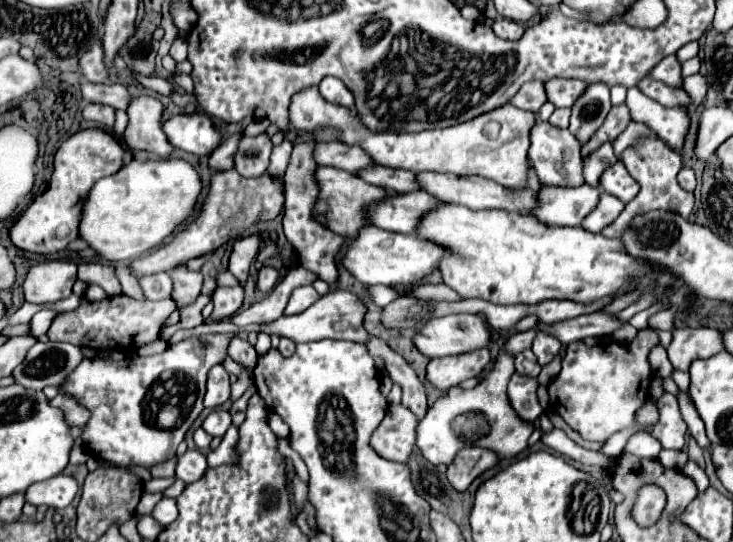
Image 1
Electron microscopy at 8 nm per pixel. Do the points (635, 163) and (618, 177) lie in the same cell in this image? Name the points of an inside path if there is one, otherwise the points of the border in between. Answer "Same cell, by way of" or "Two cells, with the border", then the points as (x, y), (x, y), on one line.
Two cells, with the border (619, 161), (625, 165), (629, 174), (640, 186), (637, 196), (629, 203), (626, 203)

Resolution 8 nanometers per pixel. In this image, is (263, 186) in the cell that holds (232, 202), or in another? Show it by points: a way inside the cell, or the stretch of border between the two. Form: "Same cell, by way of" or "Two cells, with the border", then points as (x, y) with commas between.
Same cell, by way of (245, 194)

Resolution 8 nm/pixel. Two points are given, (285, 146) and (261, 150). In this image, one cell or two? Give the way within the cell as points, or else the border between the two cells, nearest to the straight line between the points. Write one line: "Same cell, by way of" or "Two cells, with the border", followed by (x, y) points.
Two cells, with the border (266, 173), (270, 166), (270, 159), (271, 154), (273, 153), (274, 146)

